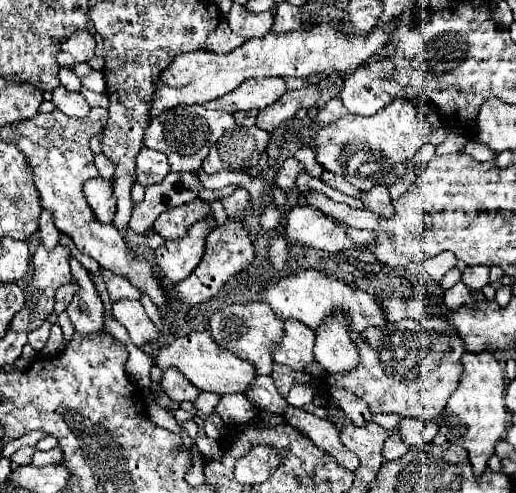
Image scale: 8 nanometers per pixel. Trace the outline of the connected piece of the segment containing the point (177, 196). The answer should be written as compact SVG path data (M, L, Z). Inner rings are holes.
M171 172L163 182L147 188L145 200L133 206L129 226L138 235L143 235L149 226L153 226L159 214L163 214L169 208L193 202L199 190L201 182L195 178L195 174Z

